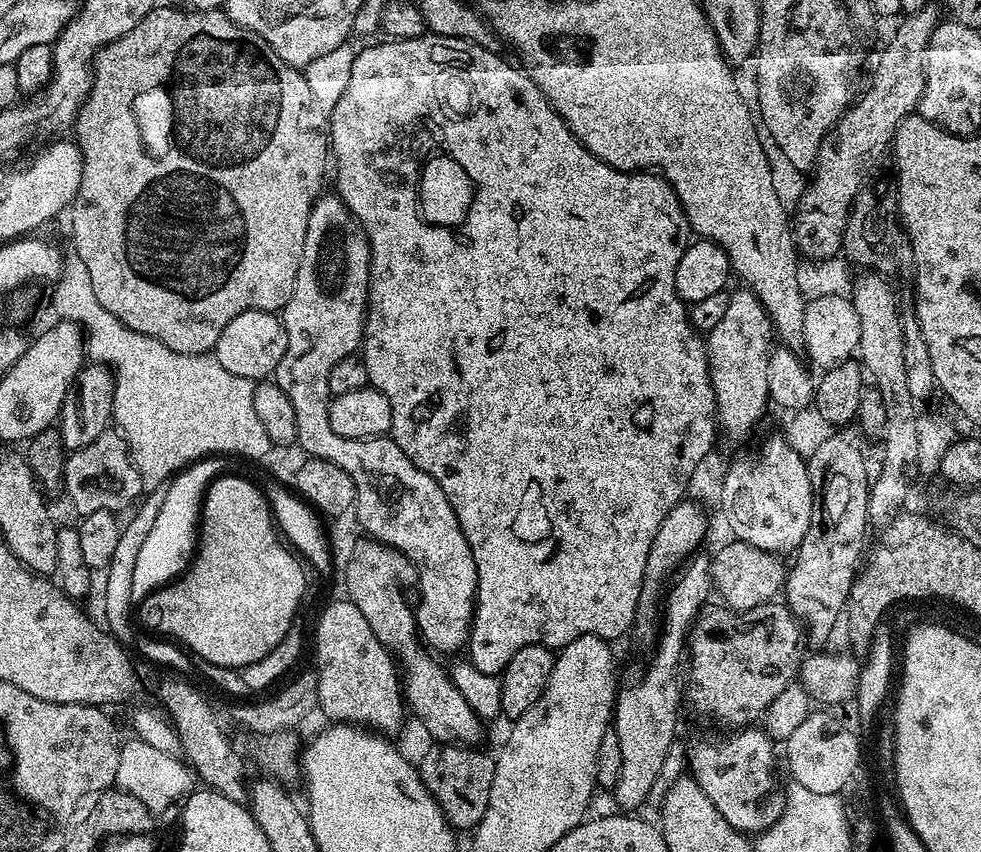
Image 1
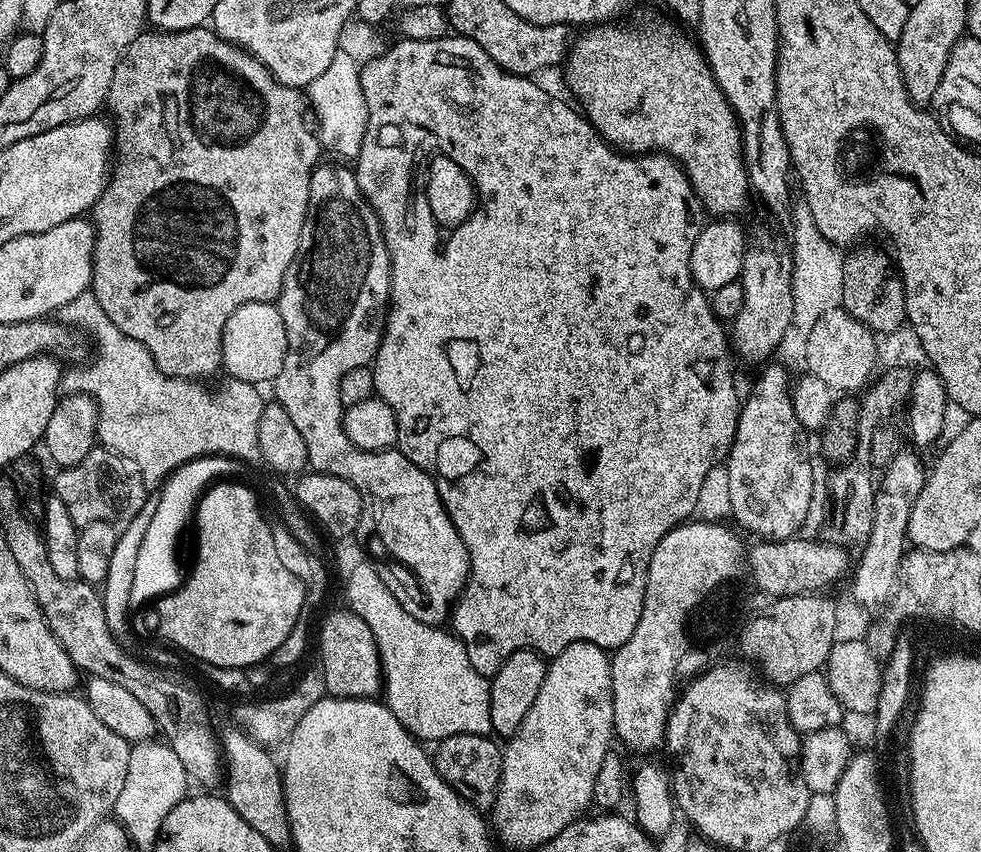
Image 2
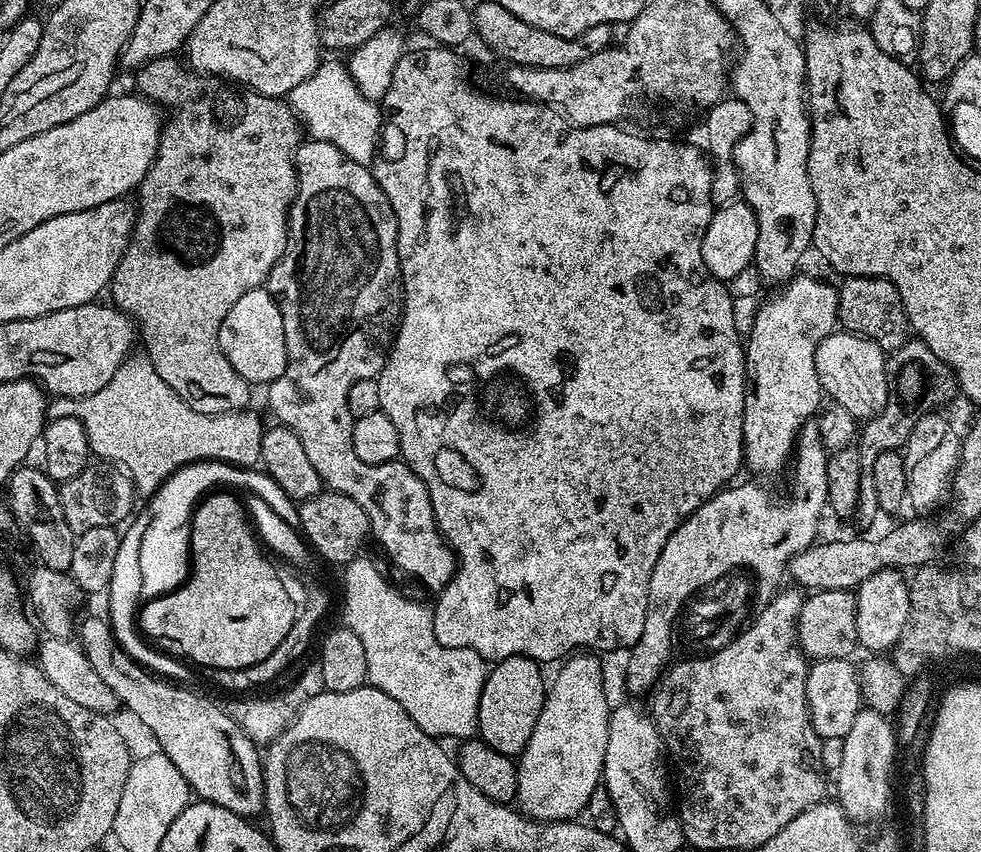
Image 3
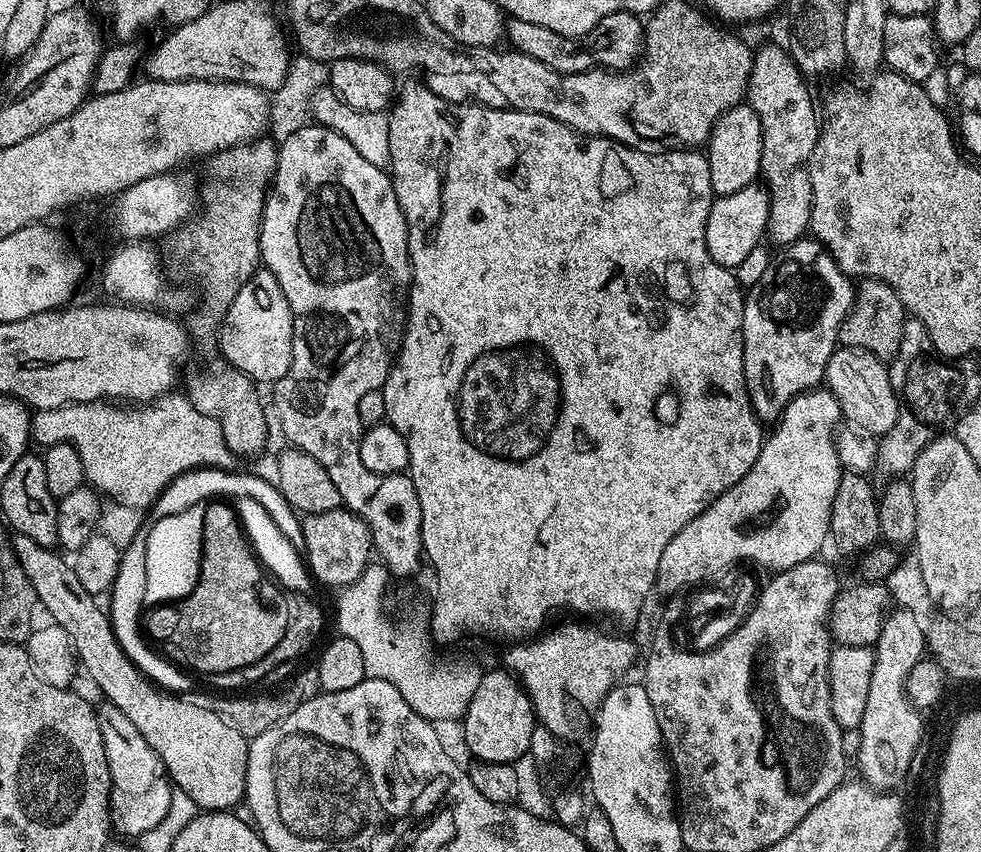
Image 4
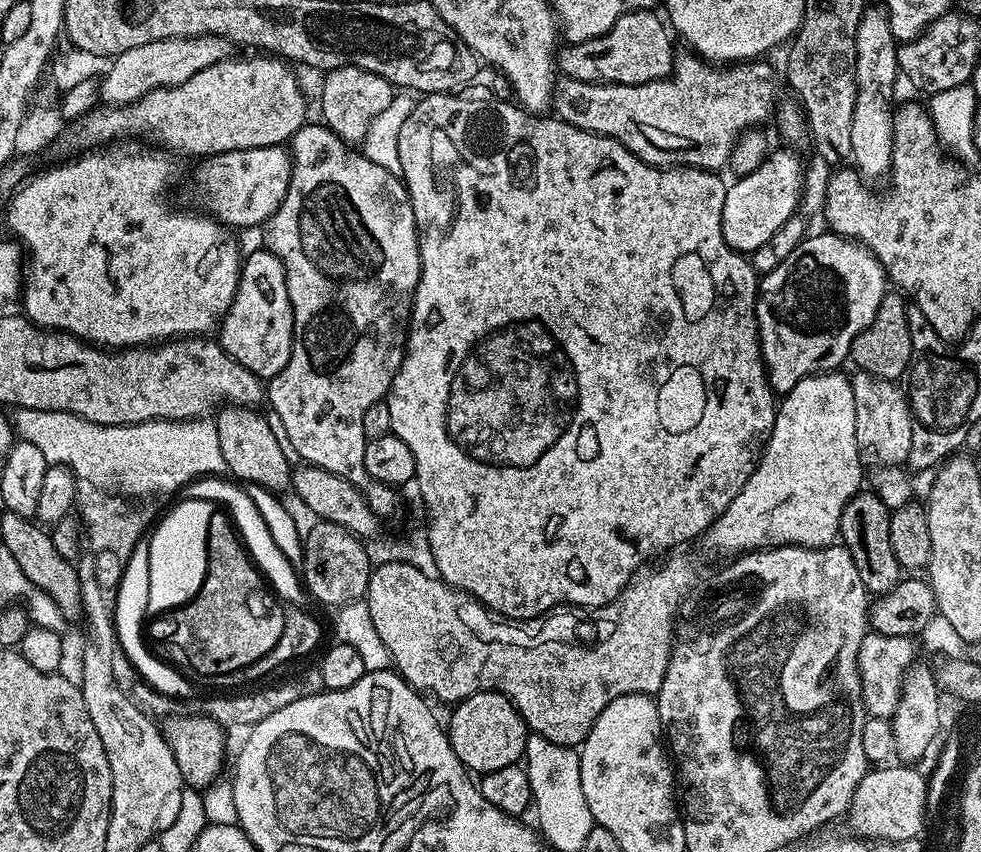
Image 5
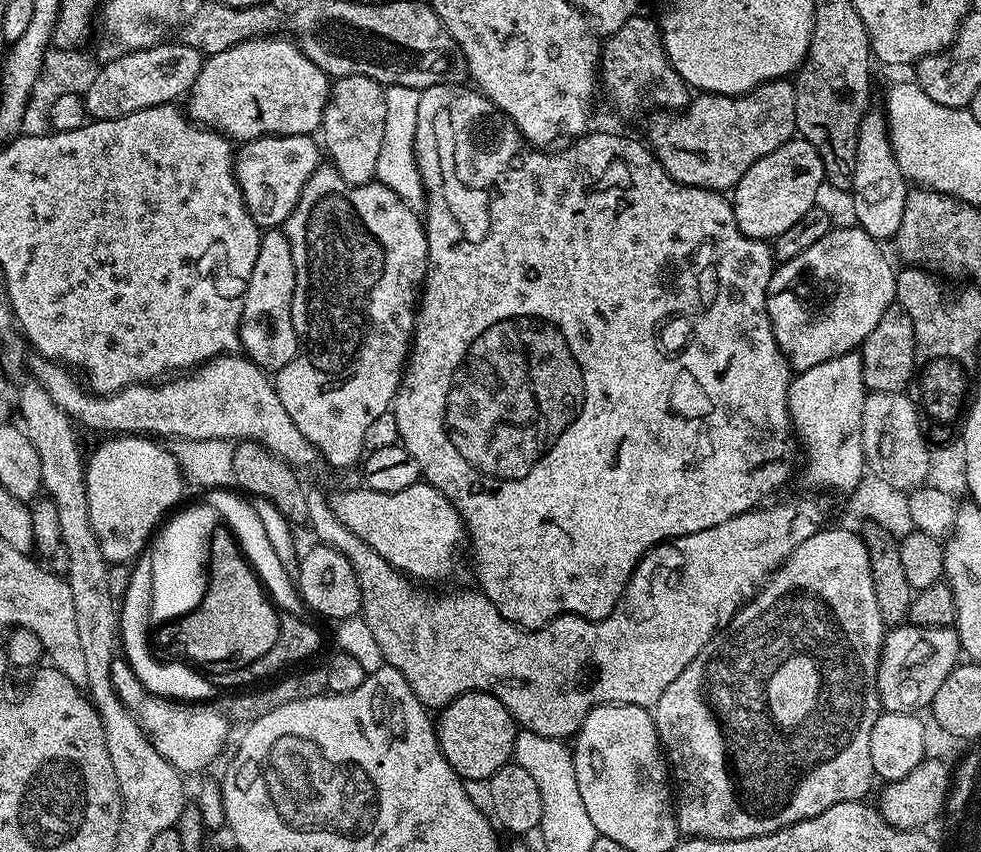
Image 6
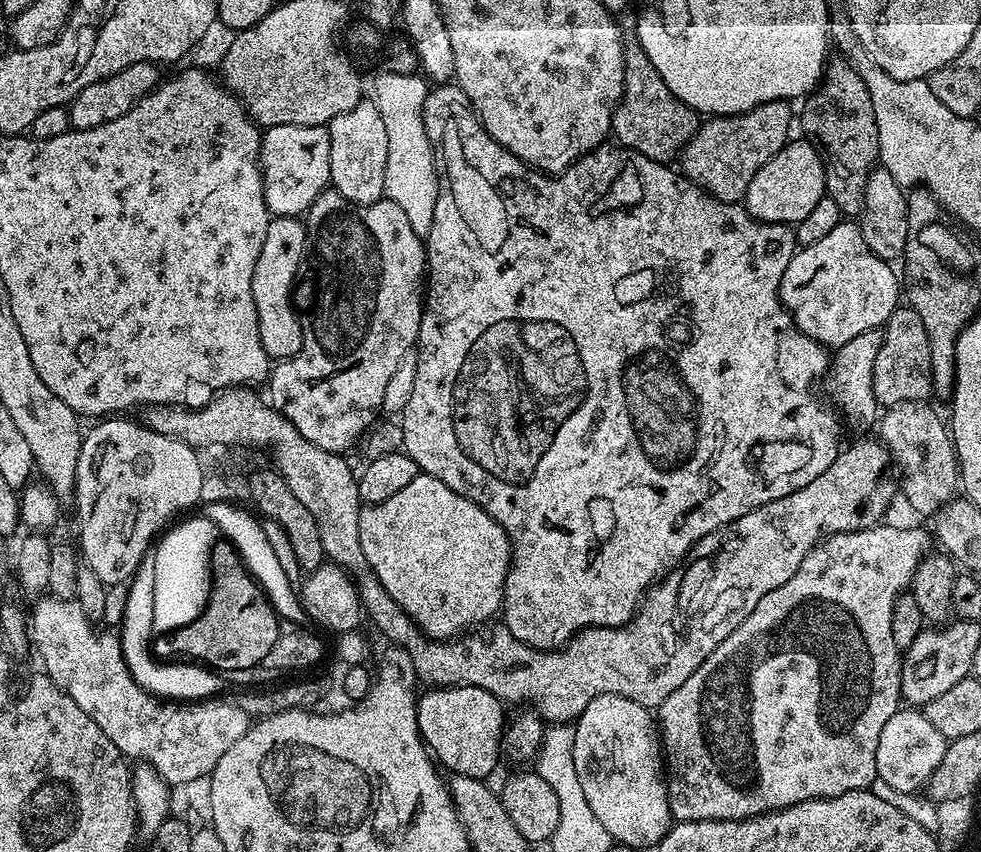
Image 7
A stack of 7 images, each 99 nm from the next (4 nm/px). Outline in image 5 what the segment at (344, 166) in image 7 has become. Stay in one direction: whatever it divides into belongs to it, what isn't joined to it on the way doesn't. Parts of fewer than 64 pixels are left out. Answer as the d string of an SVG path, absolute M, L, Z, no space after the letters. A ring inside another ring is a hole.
M342 66L330 68L323 73L324 85L320 88L320 112L323 123L329 130L338 134L349 146L356 146L363 141L366 130L370 130L370 122L390 106L394 95L394 86L386 78L374 74L370 70L362 70L358 66Z

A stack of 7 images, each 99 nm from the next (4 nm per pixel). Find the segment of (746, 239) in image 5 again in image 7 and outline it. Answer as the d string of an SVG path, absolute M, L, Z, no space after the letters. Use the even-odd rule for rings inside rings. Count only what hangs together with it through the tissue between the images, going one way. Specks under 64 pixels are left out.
M792 138L782 150L778 150L778 154L774 154L774 158L770 158L770 162L766 162L766 166L762 166L762 170L758 170L758 174L754 174L754 178L750 178L750 186L742 204L756 220L795 226L802 218L806 218L806 214L810 214L810 210L814 210L814 206L818 206L818 202L825 195L824 163L818 150L814 150L814 146L803 138Z

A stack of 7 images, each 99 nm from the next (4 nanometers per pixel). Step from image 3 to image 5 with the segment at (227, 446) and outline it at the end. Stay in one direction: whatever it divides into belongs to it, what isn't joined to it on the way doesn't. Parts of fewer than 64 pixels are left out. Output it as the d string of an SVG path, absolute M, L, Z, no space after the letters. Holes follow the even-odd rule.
M18 408L11 413L10 423L15 439L30 442L42 450L48 464L65 464L77 479L86 478L100 490L117 488L128 496L146 496L154 492L176 492L201 477L219 477L228 472L222 446L218 446L218 430L211 419L147 420L141 424L99 424L69 412Z

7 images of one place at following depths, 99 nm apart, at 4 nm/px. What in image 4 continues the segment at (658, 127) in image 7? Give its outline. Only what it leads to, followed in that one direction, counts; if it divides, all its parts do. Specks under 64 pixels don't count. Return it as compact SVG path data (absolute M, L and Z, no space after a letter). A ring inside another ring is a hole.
M634 12L606 14L594 30L584 36L563 36L546 30L546 26L534 26L534 22L522 22L512 18L506 24L506 40L515 51L526 54L554 70L564 74L589 72L595 68L607 68L610 72L627 72L639 61L644 51L645 21Z

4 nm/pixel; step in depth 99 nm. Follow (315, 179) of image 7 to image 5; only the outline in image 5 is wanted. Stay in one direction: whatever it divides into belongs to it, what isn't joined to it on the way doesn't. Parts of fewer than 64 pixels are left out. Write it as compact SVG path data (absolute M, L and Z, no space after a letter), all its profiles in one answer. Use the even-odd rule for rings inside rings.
M278 144L205 156L197 164L197 198L221 224L236 230L267 225L278 206L282 206L292 177L292 153Z

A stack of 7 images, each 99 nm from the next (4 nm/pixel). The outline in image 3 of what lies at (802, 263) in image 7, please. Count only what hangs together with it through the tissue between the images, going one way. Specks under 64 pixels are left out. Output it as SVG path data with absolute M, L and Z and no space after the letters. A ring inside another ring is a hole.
M797 274L773 292L776 293L757 310L752 320L752 329L746 332L744 344L742 438L744 464L752 472L780 472L789 467L801 428L822 408L822 389L818 382L818 370L814 366L816 347L838 324L838 292L824 280Z

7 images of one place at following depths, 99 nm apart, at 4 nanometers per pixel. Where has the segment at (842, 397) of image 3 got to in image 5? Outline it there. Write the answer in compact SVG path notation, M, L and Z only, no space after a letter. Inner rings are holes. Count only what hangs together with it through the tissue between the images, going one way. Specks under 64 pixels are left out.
M856 370L853 373L851 373L850 379L854 392L854 414L856 415L854 430L856 431L860 447L867 455L869 452L877 460L875 462L877 465L895 469L897 466L903 465L910 454L911 438L914 431L914 417L908 403L908 397L901 389L900 392L896 389L897 385L893 381L872 376L869 372Z

